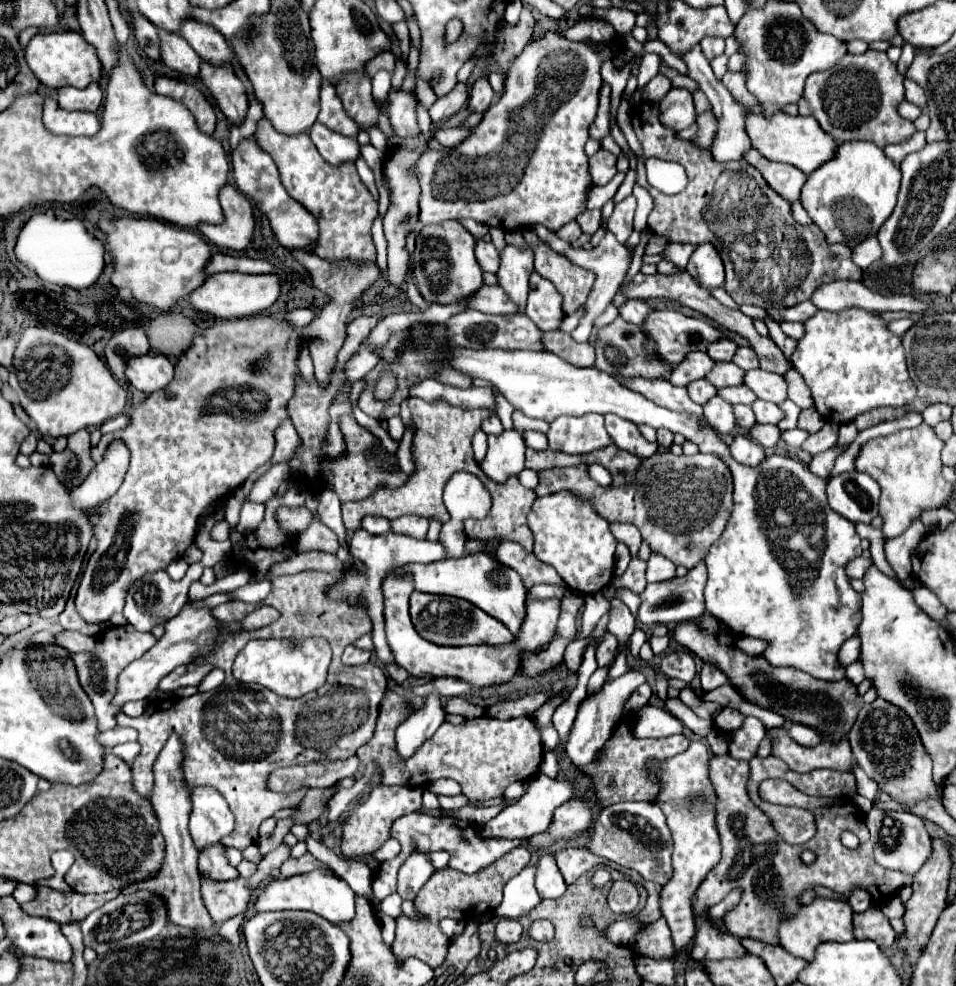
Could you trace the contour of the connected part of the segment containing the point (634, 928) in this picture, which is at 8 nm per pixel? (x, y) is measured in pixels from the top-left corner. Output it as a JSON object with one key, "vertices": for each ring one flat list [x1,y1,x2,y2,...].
{"vertices":[[636,917,619,920,605,929,606,936,614,944,627,945,629,941,644,929]]}

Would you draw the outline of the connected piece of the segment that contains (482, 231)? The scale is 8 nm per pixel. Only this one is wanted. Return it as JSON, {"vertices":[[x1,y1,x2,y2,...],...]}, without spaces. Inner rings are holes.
{"vertices":[[472,219,462,221,464,228,469,231,475,238,480,238,489,233,489,227,482,223,478,223]]}

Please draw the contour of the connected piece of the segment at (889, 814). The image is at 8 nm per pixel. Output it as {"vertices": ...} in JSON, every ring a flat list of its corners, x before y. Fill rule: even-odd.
{"vertices":[[872,809,866,815,866,827,870,829,872,843,874,843,874,859,884,869,900,871,904,875,916,875,920,867,924,867,924,861,930,859,932,853,932,839,924,827,924,821,918,819,912,813,904,811,878,811]]}

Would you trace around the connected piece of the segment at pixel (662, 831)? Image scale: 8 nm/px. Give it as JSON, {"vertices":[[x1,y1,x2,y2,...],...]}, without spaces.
{"vertices":[[614,803,600,811,584,845,598,857,638,871,644,879,666,885,672,877,672,833,656,803]]}

